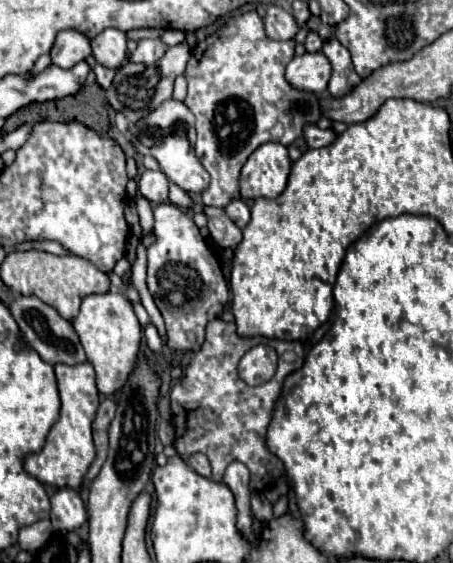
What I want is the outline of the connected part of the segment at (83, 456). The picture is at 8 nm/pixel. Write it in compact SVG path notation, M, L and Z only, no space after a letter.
M89 362L77 366L55 364L55 374L61 394L61 416L57 424L51 428L45 448L39 454L27 456L25 470L43 484L77 490L95 458L95 444L91 436L91 422L99 406L99 392L95 388L95 370Z

